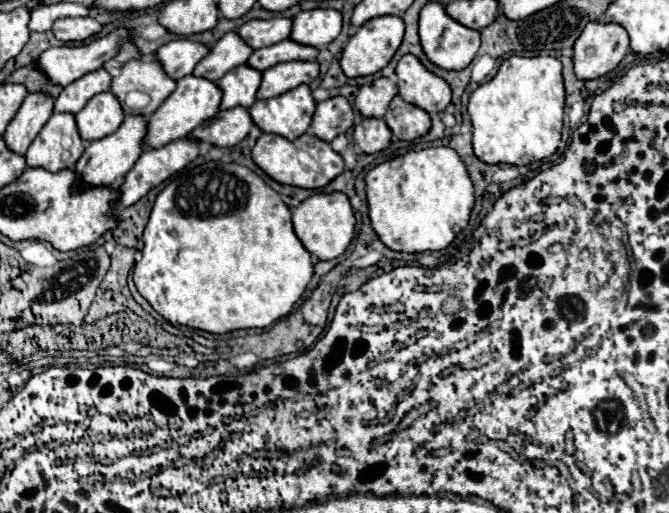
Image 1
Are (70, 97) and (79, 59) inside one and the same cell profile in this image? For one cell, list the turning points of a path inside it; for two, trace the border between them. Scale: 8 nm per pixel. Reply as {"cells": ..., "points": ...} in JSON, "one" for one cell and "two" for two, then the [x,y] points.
{"cells":"two","points":[[63,88],[66,85],[70,85],[72,81],[80,79],[86,73],[103,68]]}

